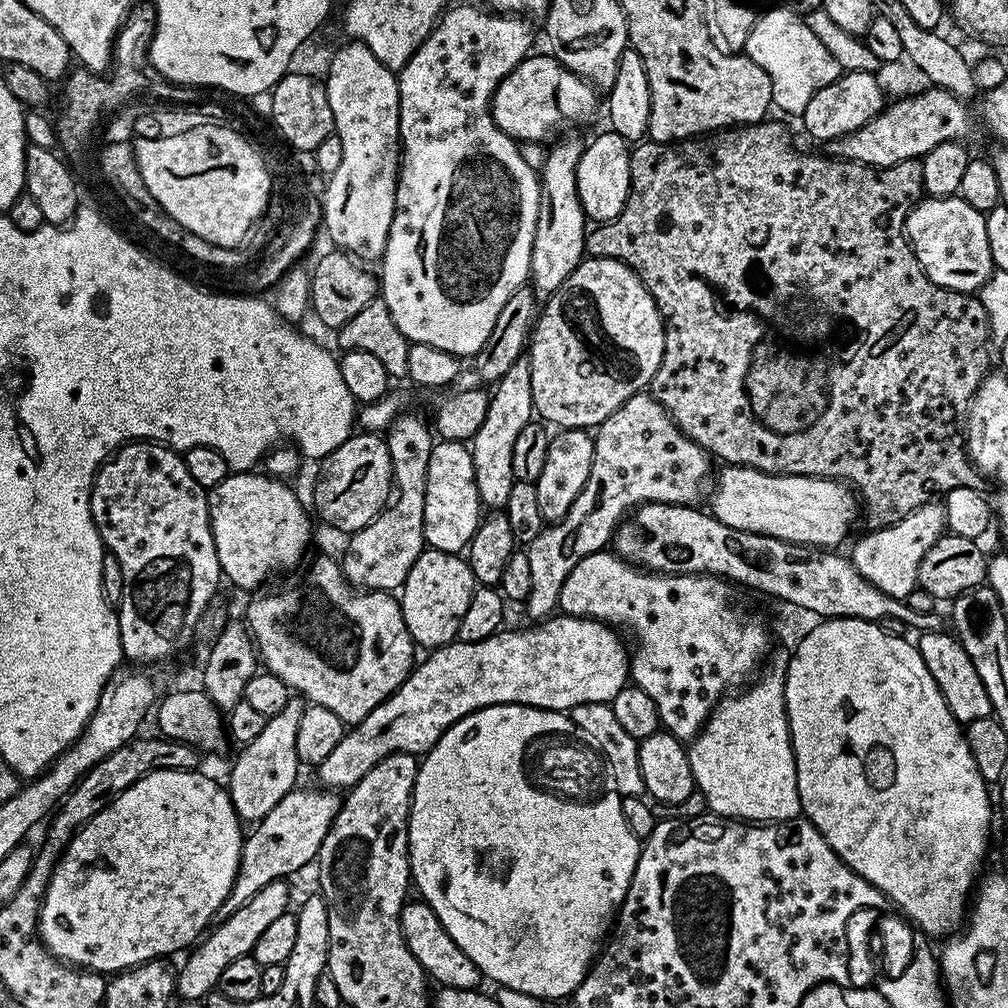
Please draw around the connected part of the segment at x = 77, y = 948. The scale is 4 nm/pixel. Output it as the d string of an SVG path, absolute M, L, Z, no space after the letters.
M169 768L147 772L142 778L138 778L138 782L134 782L134 786L122 790L122 794L114 797L106 808L103 808L98 814L94 814L94 818L87 820L77 832L72 834L72 841L64 849L64 855L61 856L52 872L48 889L44 892L44 899L40 901L38 921L40 943L57 960L69 966L87 968L89 972L115 974L139 964L145 964L148 960L168 958L171 952L181 951L180 953L183 953L185 950L191 949L205 935L206 929L216 920L218 906L222 906L222 902L230 894L236 881L244 836L242 831L240 832L242 821L237 818L227 791L221 785L219 788L210 777L203 776L202 773L203 771L200 770L183 772Z

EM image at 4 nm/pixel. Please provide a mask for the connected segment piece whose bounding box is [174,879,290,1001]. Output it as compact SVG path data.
M283 879L272 880L266 886L262 886L262 890L258 890L258 894L254 894L254 898L250 898L245 904L238 906L238 910L234 910L234 914L230 914L230 918L219 921L183 957L183 959L185 958L184 965L181 966L180 973L177 971L174 976L174 992L179 999L181 996L184 1000L203 1001L208 993L219 985L222 970L226 970L226 966L230 966L230 962L235 962L238 958L251 954L254 950L254 942L258 942L258 937L275 920L282 918L284 912L289 911L288 884L289 881Z

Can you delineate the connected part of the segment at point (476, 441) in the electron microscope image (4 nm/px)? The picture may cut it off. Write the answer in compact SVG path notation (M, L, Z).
M526 354L510 366L506 374L496 382L495 388L495 392L493 390L488 398L486 419L482 421L482 426L478 426L478 434L474 434L470 441L478 498L488 510L502 510L510 498L510 489L516 481L513 474L514 443L534 418L533 386L530 383L530 364Z

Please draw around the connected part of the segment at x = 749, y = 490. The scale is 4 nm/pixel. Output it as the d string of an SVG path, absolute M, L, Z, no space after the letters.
M739 466L721 467L720 477L715 477L710 511L734 531L746 530L770 538L785 540L791 544L806 544L809 548L835 549L848 536L852 523L858 516L858 496L847 483L822 476L772 476L756 468Z

